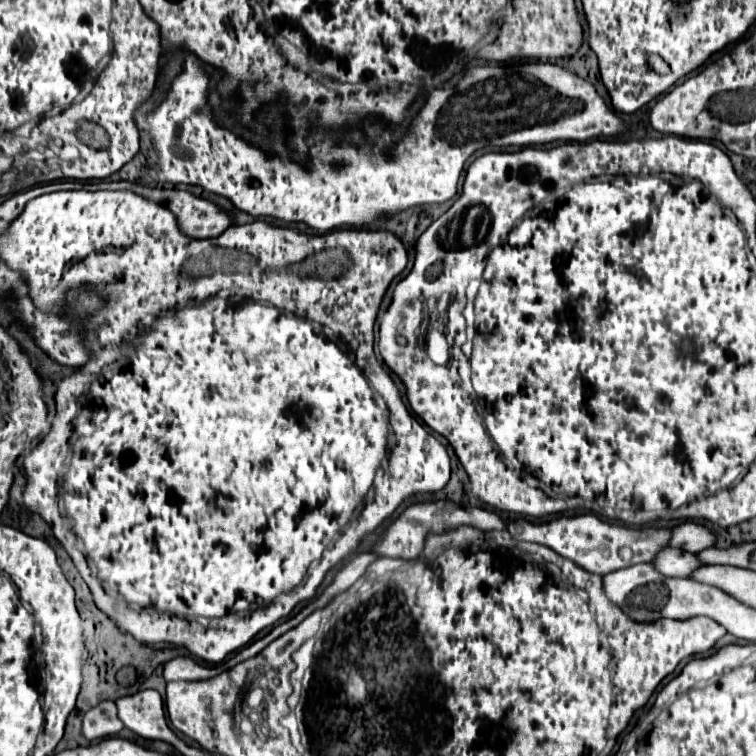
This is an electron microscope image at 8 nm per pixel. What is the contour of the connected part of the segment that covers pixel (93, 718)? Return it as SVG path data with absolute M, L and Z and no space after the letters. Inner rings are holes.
M110 700L90 708L82 720L82 736L86 740L100 740L106 736L114 736L122 728L124 724L120 724L120 718L116 716L116 704Z

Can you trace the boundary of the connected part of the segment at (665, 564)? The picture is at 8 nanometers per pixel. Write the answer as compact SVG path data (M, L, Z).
M664 548L656 554L652 560L652 566L662 574L670 578L686 578L692 570L696 570L700 564L696 564L696 556L688 552L680 552L678 548Z

